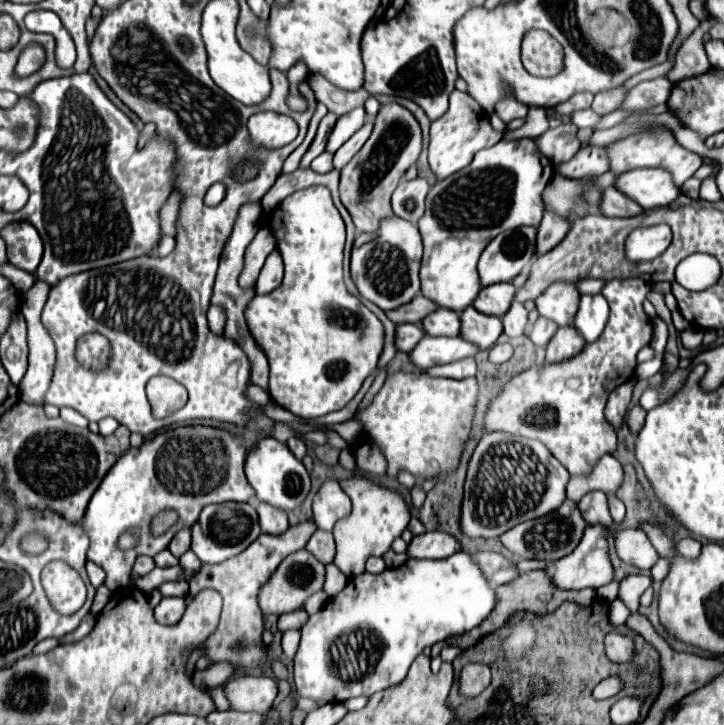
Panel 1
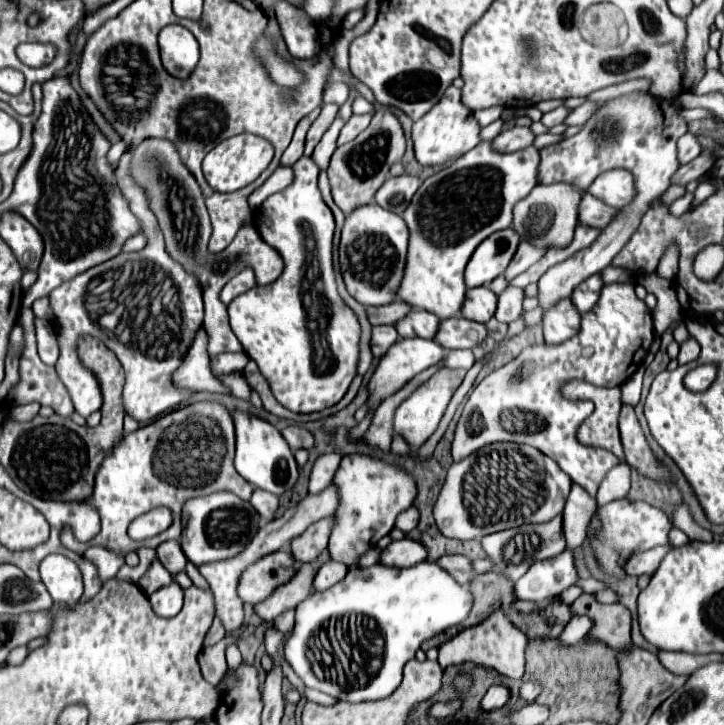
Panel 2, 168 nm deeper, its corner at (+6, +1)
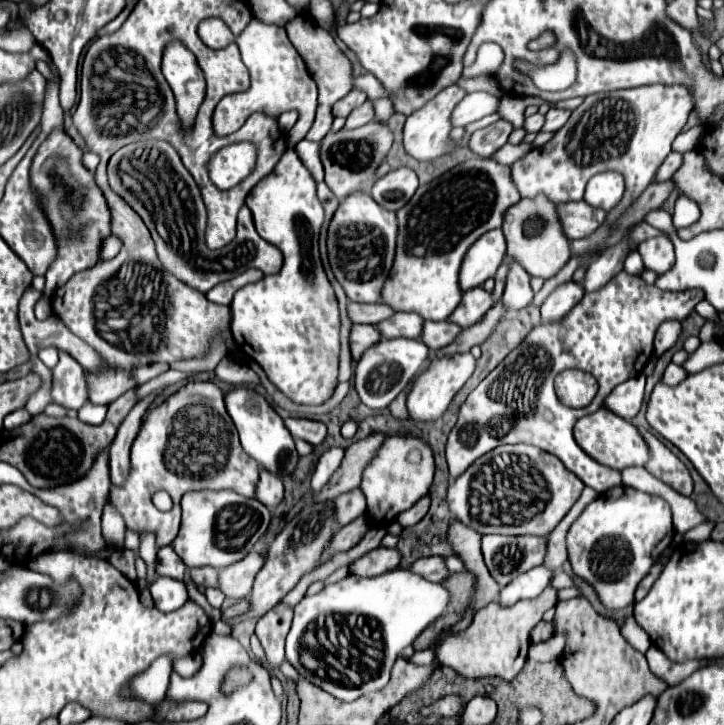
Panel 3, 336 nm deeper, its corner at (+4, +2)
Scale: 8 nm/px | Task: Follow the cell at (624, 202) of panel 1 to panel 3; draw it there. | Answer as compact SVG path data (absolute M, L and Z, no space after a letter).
M584 200L558 204L558 212L562 214L562 224L570 240L590 236L606 220L606 212L602 208L594 208Z

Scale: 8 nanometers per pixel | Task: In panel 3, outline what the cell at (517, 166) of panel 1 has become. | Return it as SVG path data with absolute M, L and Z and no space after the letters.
M470 158L448 170L440 178L422 184L410 202L396 212L398 216L398 244L392 274L386 280L382 298L396 312L418 312L426 320L448 320L462 300L458 286L458 272L468 248L486 232L500 228L504 212L520 200L520 192L512 180L512 170L494 158Z

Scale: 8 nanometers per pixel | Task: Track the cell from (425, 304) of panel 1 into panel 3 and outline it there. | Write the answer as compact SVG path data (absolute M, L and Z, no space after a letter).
M348 304L348 314L354 324L378 324L394 314L388 304Z

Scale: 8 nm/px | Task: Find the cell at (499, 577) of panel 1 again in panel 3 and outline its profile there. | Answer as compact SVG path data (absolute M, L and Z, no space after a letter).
M430 556L430 558L422 558L418 562L414 562L410 566L416 574L422 574L424 578L430 578L432 582L446 582L446 578L450 576L446 564L444 564L444 558L442 556Z

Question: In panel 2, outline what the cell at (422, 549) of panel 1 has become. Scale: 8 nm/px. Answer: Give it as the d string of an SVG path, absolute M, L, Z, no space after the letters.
M402 539L402 541L392 541L386 549L380 551L380 565L386 567L412 567L420 561L426 559L426 549L412 541L412 539Z

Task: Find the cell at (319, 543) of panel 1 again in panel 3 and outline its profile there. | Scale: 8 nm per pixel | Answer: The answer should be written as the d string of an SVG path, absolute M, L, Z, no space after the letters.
M352 490L350 494L342 494L334 500L334 516L336 516L336 526L342 528L362 516L366 510L366 500L362 498L360 490Z

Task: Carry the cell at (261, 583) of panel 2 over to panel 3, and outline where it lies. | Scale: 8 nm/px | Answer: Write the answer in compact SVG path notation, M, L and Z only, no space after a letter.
M252 550L240 562L236 562L228 568L222 568L220 570L220 582L222 582L220 590L226 594L226 598L236 598L236 600L248 598L254 578L262 570L264 562L266 562L266 556Z

